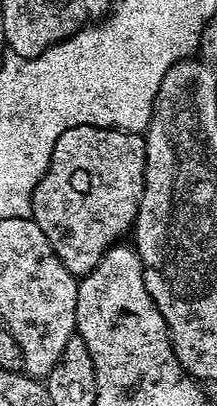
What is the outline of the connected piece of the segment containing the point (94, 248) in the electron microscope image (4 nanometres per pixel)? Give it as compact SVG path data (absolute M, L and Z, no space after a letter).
M78 126L77 128L69 128L55 141L53 156L49 160L49 168L43 174L42 180L37 184L37 188L31 197L31 218L40 226L41 231L45 232L45 236L48 237L53 252L59 258L61 264L74 276L82 276L89 273L93 268L97 268L97 264L105 256L105 252L109 252L111 247L116 245L120 240L126 239L123 238L126 234L128 237L132 233L135 217L139 211L139 201L143 195L146 143L147 139L143 134L130 134L127 130L110 130L104 126Z

